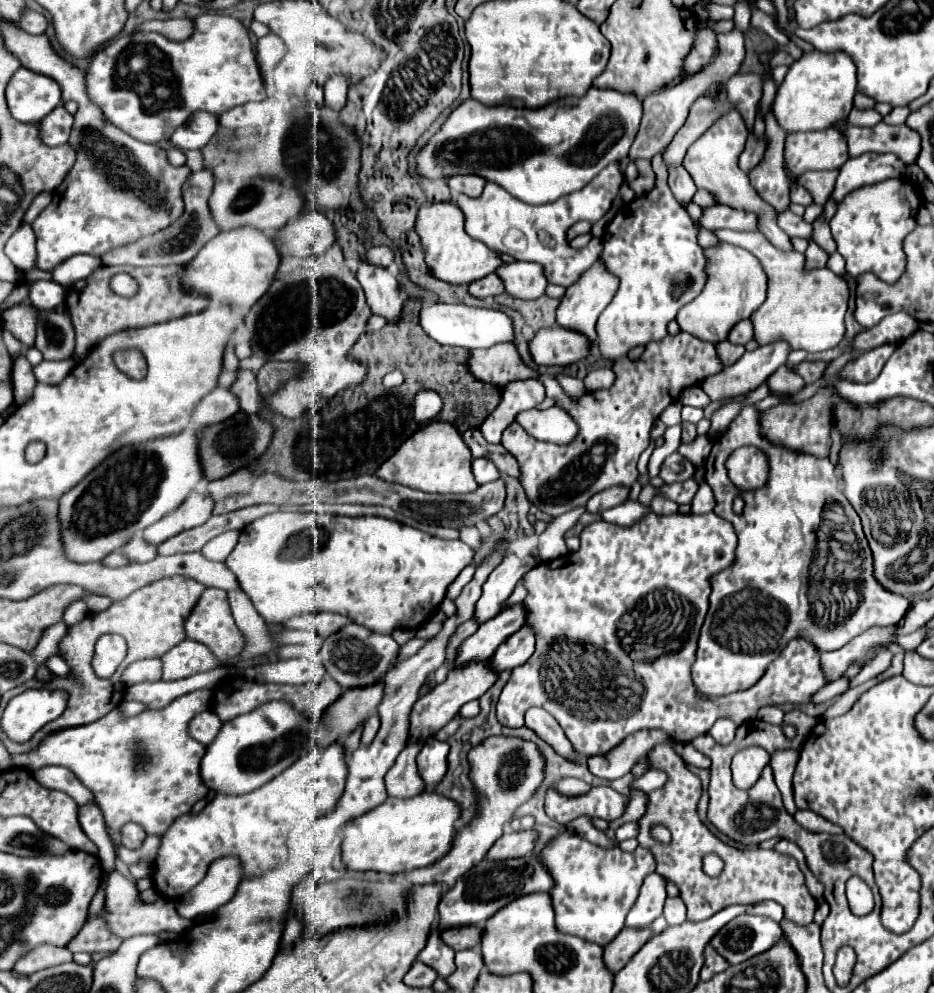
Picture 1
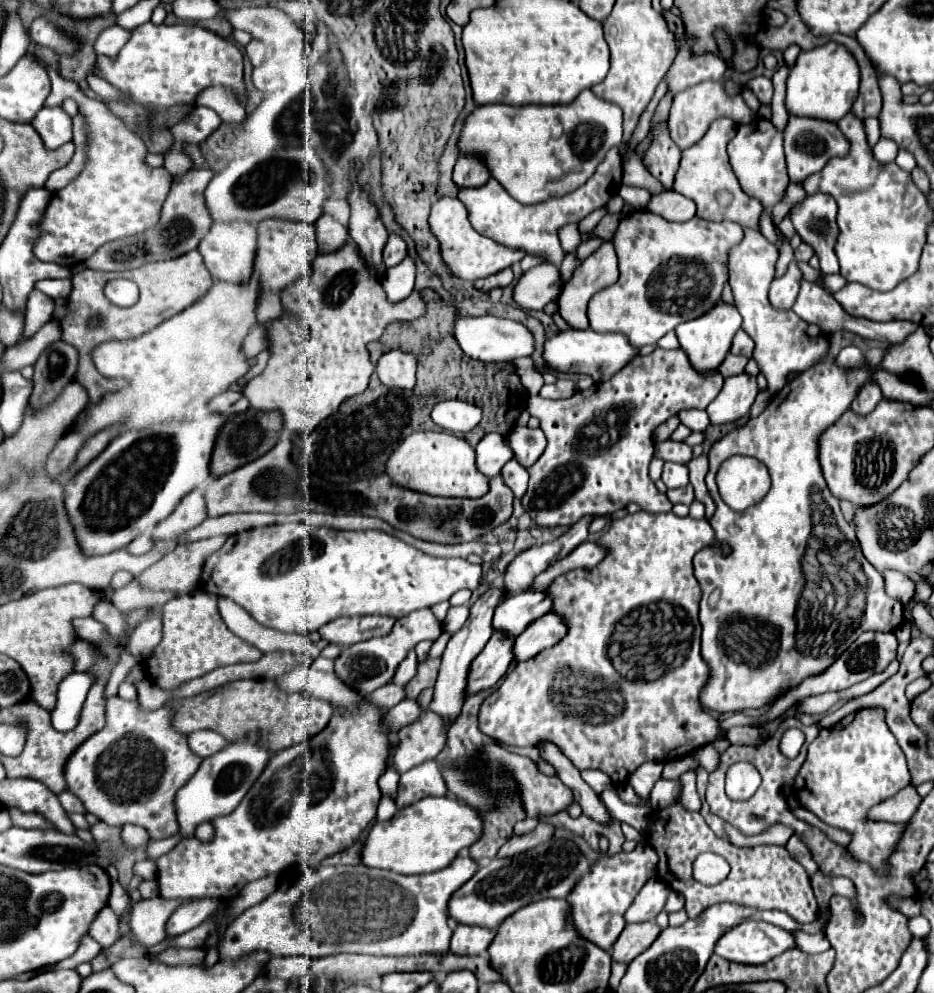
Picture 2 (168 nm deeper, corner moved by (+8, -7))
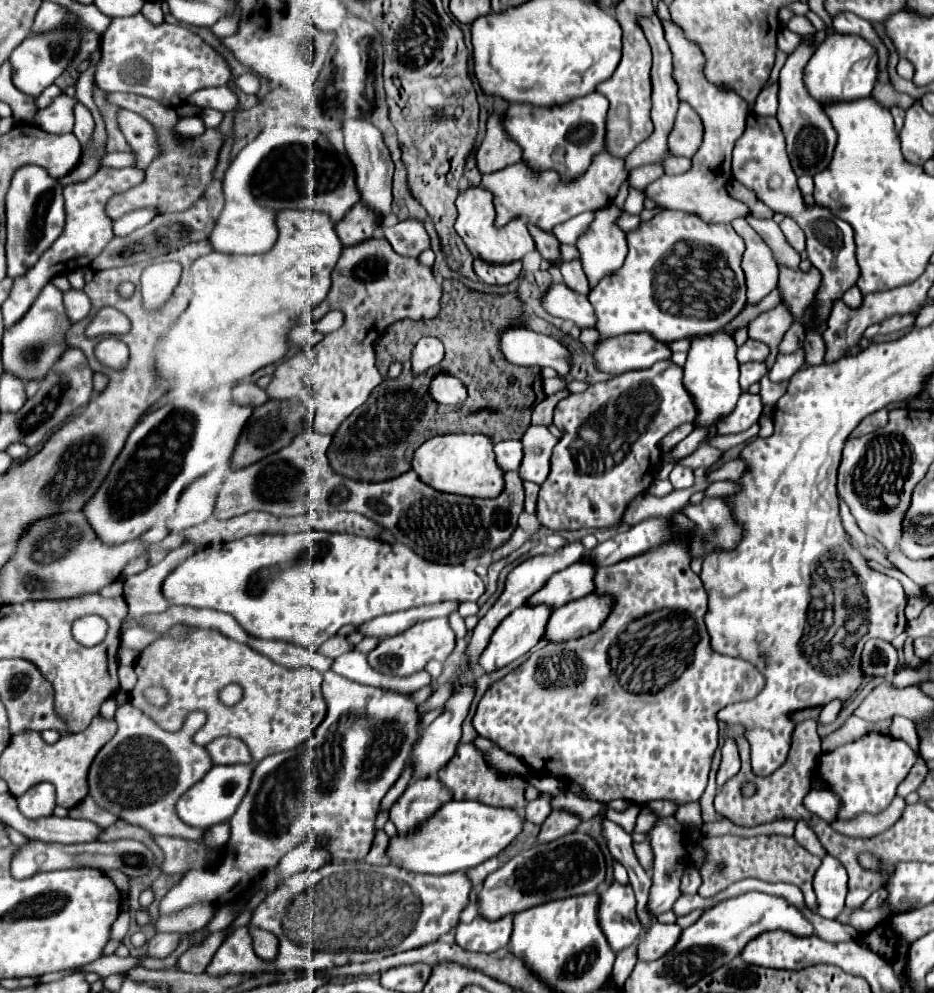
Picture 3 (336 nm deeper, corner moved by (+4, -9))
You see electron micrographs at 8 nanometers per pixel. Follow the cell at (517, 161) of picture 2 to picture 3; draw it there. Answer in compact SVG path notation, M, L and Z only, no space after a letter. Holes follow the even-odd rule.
M600 93L584 95L576 101L552 107L512 103L502 115L504 131L522 149L522 163L528 169L554 169L562 181L574 181L590 167L592 159L606 151L606 117L610 103Z

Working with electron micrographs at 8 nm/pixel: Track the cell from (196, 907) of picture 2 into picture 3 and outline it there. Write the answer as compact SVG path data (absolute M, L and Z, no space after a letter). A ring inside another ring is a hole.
M156 933L148 941L148 955L150 957L166 957L170 955L182 941L182 933Z

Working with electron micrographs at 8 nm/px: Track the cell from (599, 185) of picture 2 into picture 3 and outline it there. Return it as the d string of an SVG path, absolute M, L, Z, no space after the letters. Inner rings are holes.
M602 153L602 157L596 157L596 161L592 161L588 171L572 183L562 183L556 171L534 173L528 171L528 167L524 167L522 163L516 163L504 171L482 175L482 187L490 191L494 197L492 203L496 209L496 221L494 221L496 227L504 227L514 217L520 217L526 219L528 225L534 225L550 233L554 225L564 223L584 211L598 211L608 207L626 179L628 171L624 159L614 157L610 153Z

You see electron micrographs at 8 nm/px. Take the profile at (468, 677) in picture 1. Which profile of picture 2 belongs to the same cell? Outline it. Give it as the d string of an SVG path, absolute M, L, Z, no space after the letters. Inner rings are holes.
M494 631L484 651L472 661L470 675L468 675L468 693L488 689L496 685L496 681L508 671L514 659L514 635L506 631Z

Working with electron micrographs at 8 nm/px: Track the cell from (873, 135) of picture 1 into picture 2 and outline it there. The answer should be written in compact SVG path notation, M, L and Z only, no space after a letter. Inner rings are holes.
M788 113L788 123L784 127L784 151L786 151L786 163L788 163L788 175L790 181L800 183L808 175L820 171L824 163L832 157L842 157L848 153L848 139L842 135L836 123L828 123L822 119L808 119L808 117L796 117Z

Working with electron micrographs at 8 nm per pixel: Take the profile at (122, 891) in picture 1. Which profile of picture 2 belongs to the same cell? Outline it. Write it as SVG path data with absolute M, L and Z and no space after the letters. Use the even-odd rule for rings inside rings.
M154 897L148 901L138 901L134 905L134 913L132 913L132 921L130 927L136 935L136 939L140 943L144 943L146 947L152 947L156 943L162 943L166 939L164 933L164 925L170 919L172 911L176 911L176 907L184 905L182 899L162 899L162 897Z

